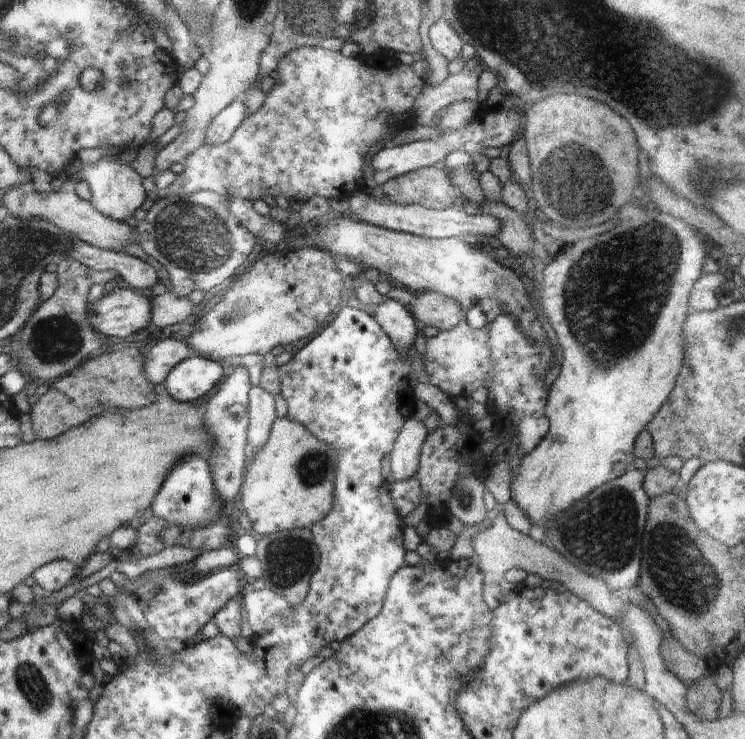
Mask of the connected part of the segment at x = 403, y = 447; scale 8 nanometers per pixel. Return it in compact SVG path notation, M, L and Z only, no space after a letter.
M408 417L404 421L390 454L393 480L401 481L415 476L419 467L421 448L428 433L424 422L414 417Z

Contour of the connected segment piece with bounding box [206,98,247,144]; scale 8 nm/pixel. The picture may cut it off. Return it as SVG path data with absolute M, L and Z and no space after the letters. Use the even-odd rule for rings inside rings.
M238 98L230 106L221 110L206 128L208 144L226 144L234 136L240 123L247 117L243 98Z

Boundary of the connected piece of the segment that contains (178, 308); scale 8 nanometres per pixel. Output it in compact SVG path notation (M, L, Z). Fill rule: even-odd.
M167 291L161 295L148 294L152 302L151 324L157 330L186 320L192 314L193 304L188 297Z

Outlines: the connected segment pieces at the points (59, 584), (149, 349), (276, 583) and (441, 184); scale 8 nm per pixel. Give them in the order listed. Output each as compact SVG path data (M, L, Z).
M58 560L49 562L34 570L30 576L30 581L42 586L48 592L57 592L68 586L76 578L79 567L68 562L68 560Z
M159 339L144 346L144 372L153 385L164 383L176 363L190 358L193 354L192 348L183 340Z
M294 528L263 535L257 540L254 556L261 561L264 577L277 594L289 598L289 601L295 604L306 598L310 588L310 577L320 562L319 550L310 529Z
M436 166L416 169L392 178L380 186L380 190L384 190L390 201L397 204L436 206L436 210L452 207L452 200L459 198L459 193L454 192L452 178Z

